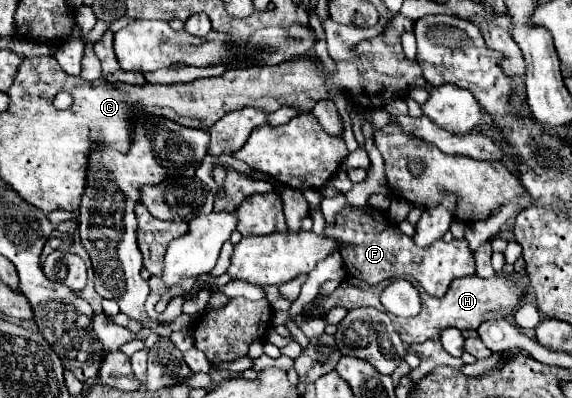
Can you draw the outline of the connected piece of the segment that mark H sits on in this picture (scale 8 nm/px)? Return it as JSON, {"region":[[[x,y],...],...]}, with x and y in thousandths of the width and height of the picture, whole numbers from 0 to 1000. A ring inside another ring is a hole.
{"region":[[[837,693],[799,698],[799,704],[788,709],[788,719],[785,719],[785,729],[774,749],[750,744],[747,734],[740,734],[736,719],[729,729],[736,734],[736,784],[729,794],[715,799],[715,804],[684,794],[691,829],[698,834],[701,854],[715,869],[719,864],[740,864],[743,854],[764,854],[767,839],[778,824],[788,824],[788,819],[813,829],[813,824],[837,824],[851,804],[886,799],[890,789],[900,784],[900,774],[907,769],[907,759],[918,744],[918,729],[911,719],[904,719],[897,704],[876,698],[876,693],[851,698],[851,704],[844,704]]]}

